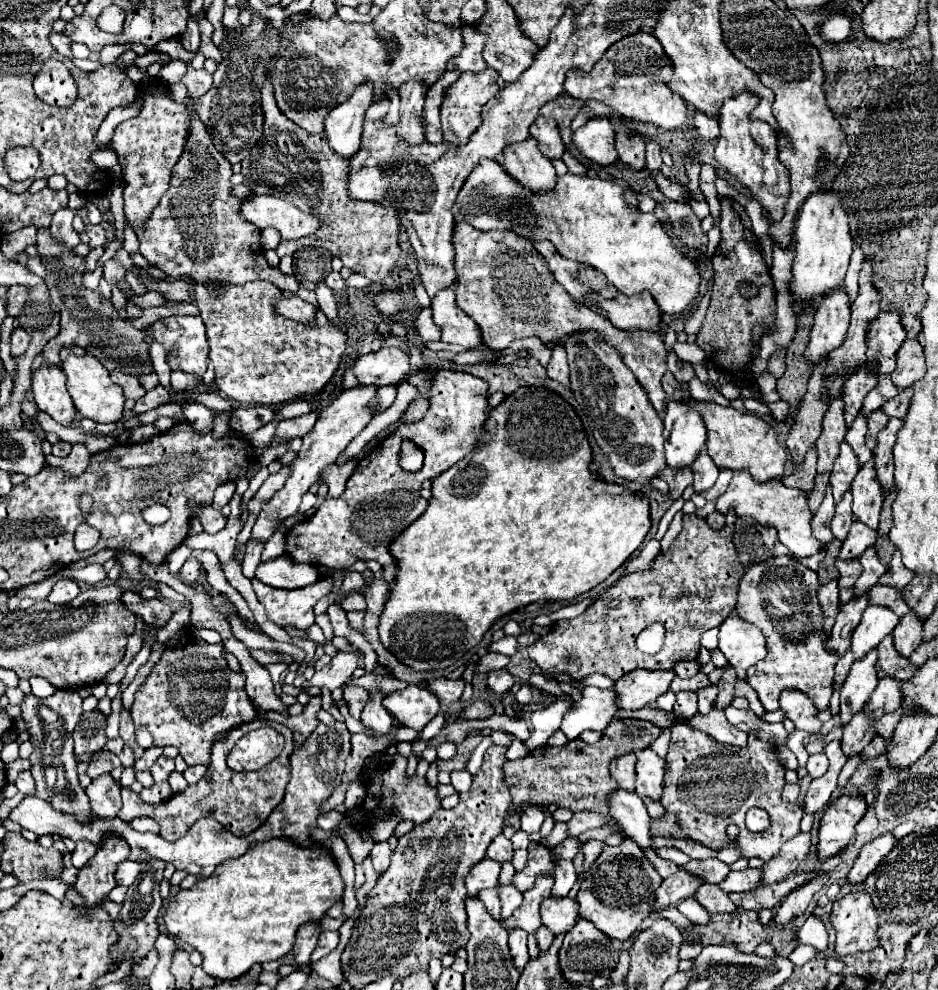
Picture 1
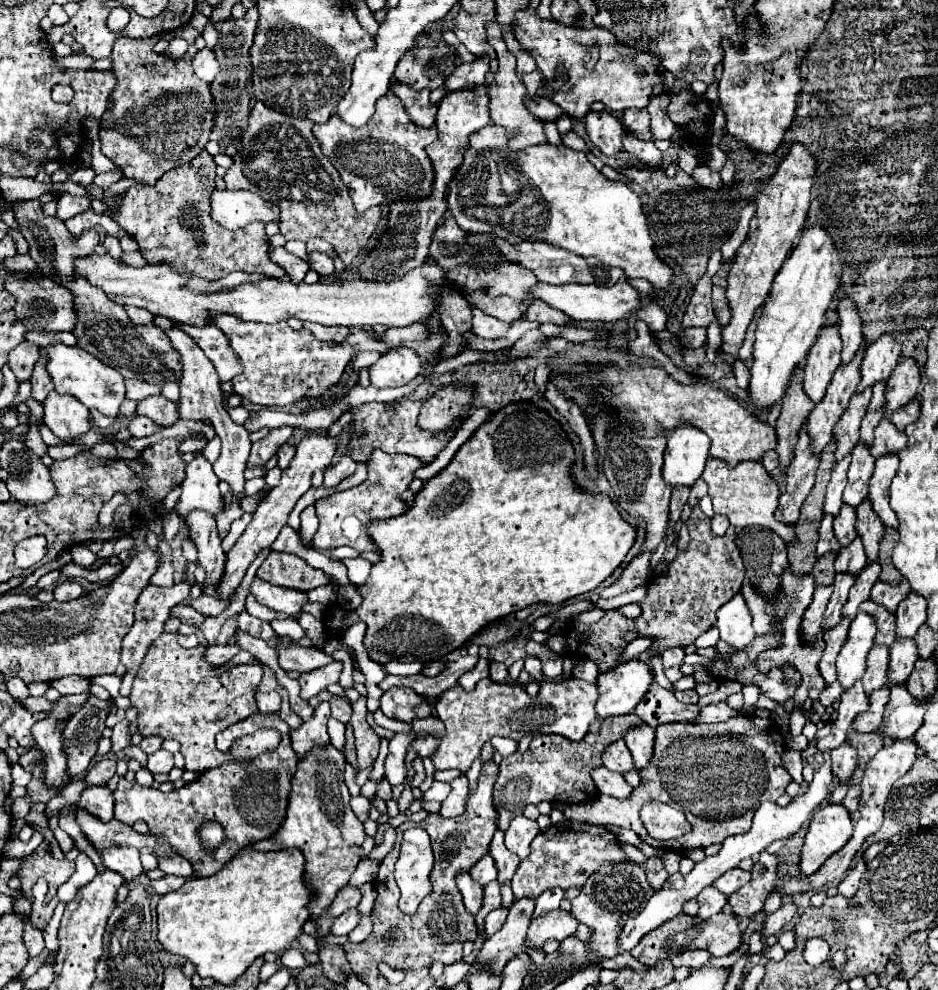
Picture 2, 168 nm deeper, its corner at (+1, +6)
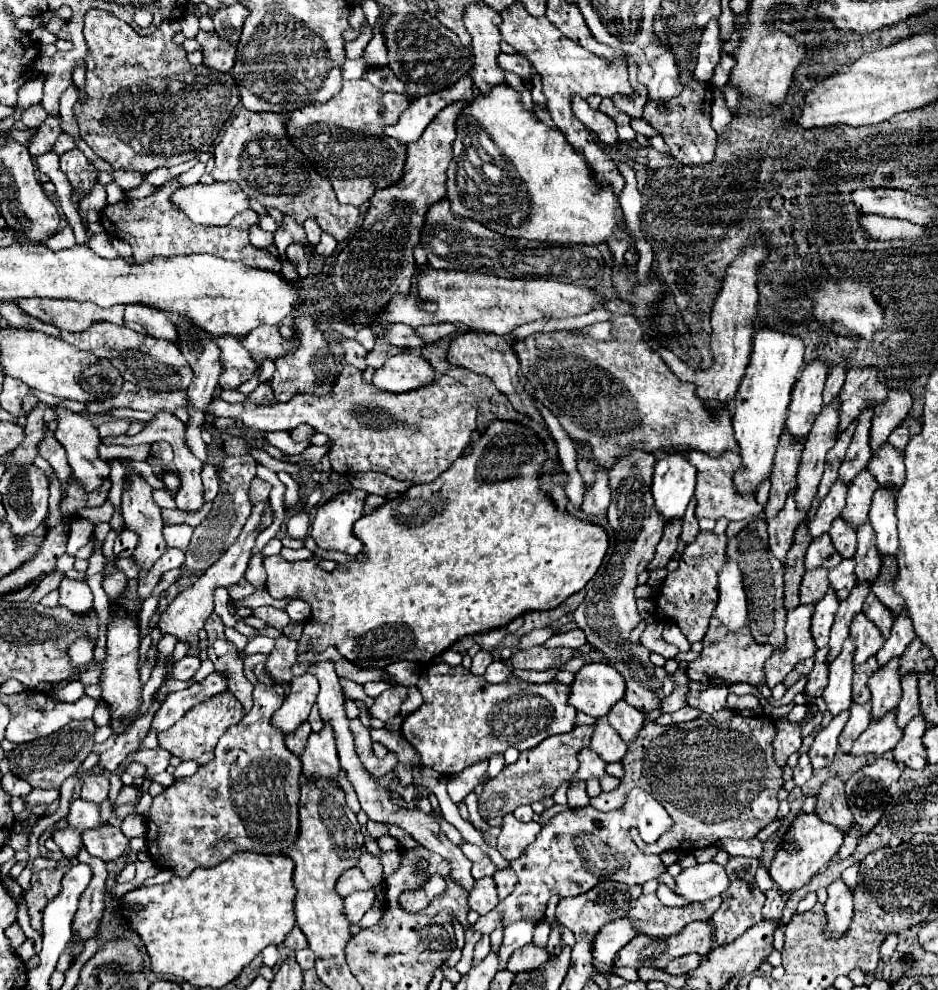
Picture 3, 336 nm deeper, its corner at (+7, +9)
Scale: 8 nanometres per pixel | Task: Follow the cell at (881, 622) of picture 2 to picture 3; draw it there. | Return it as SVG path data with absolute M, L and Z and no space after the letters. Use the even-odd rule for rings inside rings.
M857 613L851 623L851 635L855 637L855 663L865 663L871 655L875 655L883 643L885 637L877 629L877 625L865 617L865 613Z

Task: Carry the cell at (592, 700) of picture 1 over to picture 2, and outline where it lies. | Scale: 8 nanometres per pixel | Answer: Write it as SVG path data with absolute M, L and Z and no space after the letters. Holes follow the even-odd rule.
M485 678L475 690L465 692L459 684L447 688L435 698L435 716L445 724L445 734L437 734L439 746L431 754L435 768L457 768L467 772L481 748L493 736L509 736L519 742L525 734L561 734L569 740L581 740L589 724L597 718L595 700L599 692L595 684L567 678L561 682L541 682L537 696L529 696L521 684L497 684Z

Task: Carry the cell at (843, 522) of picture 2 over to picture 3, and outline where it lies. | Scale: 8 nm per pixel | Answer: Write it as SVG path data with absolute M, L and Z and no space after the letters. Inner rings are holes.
M837 517L829 529L829 537L833 541L833 547L839 551L841 557L853 557L855 555L855 529L841 517Z

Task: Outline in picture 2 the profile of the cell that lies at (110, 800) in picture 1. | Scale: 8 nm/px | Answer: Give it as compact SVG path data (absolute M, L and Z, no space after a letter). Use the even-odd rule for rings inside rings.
M107 786L85 788L77 800L77 806L83 806L83 810L89 814L95 814L97 818L103 818L103 822L109 822L113 818L115 798Z

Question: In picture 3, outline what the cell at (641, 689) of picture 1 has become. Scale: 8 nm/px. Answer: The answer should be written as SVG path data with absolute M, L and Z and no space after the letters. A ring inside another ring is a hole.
M587 663L575 673L569 705L595 719L605 717L625 697L625 679L609 663Z

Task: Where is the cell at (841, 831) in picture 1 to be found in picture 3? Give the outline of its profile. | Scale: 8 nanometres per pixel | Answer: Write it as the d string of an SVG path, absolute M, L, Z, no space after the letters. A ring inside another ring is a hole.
M801 813L785 833L781 841L781 849L771 861L771 879L781 887L781 891L789 893L793 889L799 889L811 881L811 877L827 865L829 859L833 859L843 843L843 833L837 827L831 827L831 823L825 823L819 819L817 813Z

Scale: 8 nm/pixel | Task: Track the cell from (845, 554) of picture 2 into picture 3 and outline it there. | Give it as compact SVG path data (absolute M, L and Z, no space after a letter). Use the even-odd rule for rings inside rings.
M843 559L837 567L833 567L829 571L829 585L835 589L839 599L845 599L845 595L849 595L849 591L853 589L853 585L857 581L853 569L855 569L853 559Z

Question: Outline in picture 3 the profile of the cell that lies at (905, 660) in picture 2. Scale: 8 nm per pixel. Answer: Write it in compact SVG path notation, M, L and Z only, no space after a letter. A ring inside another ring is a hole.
M893 657L893 661L875 671L875 675L869 679L869 689L871 689L873 721L897 707L903 693L899 675L899 657Z

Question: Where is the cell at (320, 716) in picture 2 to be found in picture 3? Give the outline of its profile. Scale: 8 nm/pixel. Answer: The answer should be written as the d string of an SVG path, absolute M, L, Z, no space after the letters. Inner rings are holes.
M323 721L323 729L319 733L309 735L305 751L299 759L303 763L303 773L307 773L307 777L313 777L313 775L337 777L339 759L335 749L333 727L329 725L329 721Z

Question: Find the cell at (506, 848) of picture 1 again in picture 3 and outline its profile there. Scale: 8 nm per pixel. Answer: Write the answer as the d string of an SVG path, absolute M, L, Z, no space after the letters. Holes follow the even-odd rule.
M507 867L507 869L497 869L495 875L493 875L493 879L495 879L497 889L499 889L499 899L505 899L505 897L513 891L513 887L515 887L515 883L517 883L515 871L513 871L511 867Z

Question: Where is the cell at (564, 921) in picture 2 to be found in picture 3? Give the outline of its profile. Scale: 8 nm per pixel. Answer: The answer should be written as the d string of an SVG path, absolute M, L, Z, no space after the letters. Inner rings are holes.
M527 943L525 947L517 949L507 963L507 969L513 973L519 971L531 971L541 965L545 965L549 959L549 949L547 947L537 947L535 943Z

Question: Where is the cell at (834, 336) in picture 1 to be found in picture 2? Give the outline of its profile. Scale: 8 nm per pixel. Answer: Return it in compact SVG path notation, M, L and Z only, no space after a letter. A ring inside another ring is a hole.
M825 326L805 360L805 394L819 404L835 370L841 366L841 338L837 326Z

